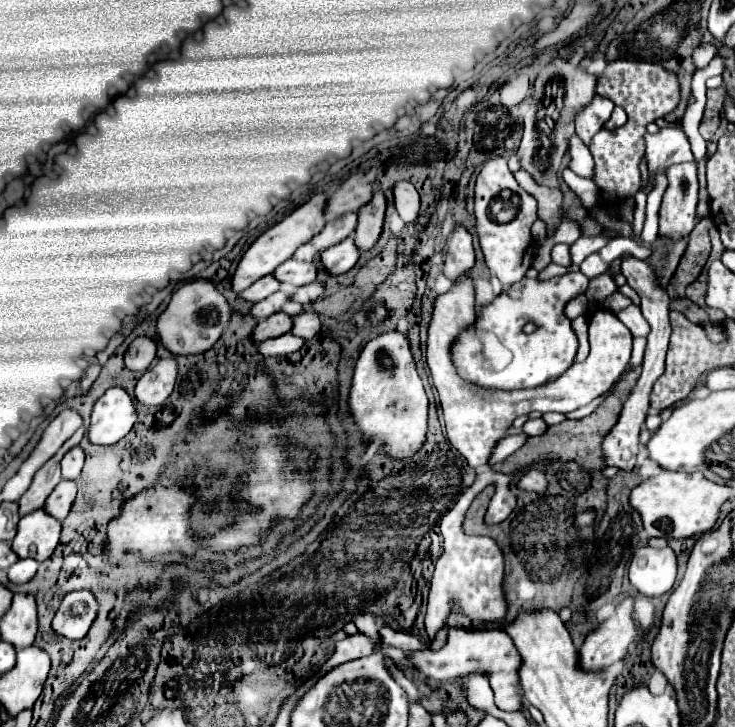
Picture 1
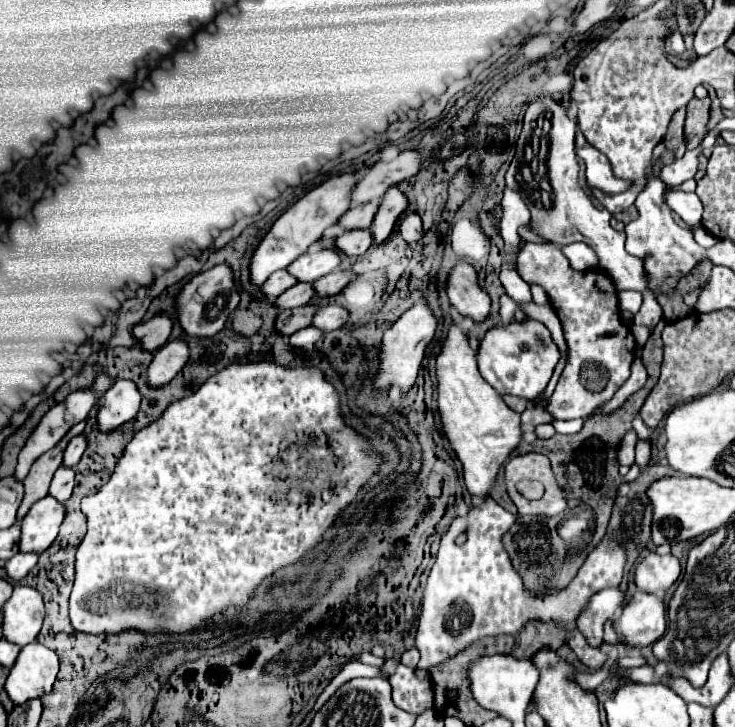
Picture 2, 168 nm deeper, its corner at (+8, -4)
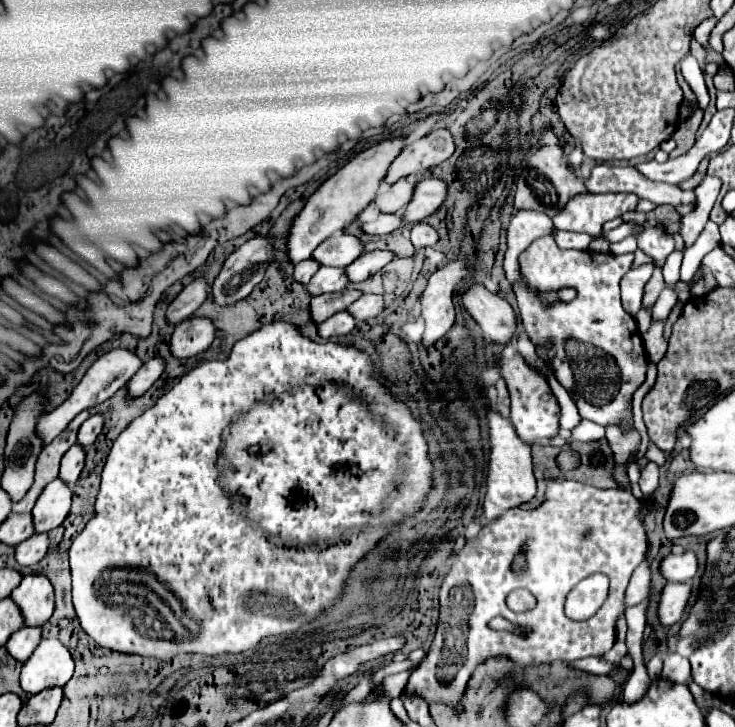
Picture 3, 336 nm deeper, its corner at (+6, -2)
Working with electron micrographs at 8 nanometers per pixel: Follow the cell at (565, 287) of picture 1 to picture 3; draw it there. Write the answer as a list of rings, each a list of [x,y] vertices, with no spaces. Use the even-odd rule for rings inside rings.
[[[513,355],[511,359],[497,357],[497,363],[499,363],[501,377],[507,383],[507,389],[511,395],[511,421],[513,421],[519,437],[527,443],[533,443],[533,441],[541,441],[541,439],[557,435],[559,407],[547,385],[545,375],[539,369],[527,365],[523,355]]]

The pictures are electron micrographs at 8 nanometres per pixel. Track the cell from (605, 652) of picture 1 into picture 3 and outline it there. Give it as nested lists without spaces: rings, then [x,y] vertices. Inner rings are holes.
[[[667,583],[661,589],[659,605],[657,605],[657,619],[661,627],[671,627],[683,619],[683,609],[689,601],[691,587],[687,583]]]

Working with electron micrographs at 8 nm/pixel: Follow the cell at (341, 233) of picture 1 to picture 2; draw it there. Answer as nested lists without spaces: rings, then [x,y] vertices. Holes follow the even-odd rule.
[[[371,201],[371,203],[361,203],[355,205],[353,209],[349,209],[343,217],[341,217],[341,225],[345,225],[347,229],[369,229],[373,223],[373,217],[377,213],[377,205],[379,201]]]

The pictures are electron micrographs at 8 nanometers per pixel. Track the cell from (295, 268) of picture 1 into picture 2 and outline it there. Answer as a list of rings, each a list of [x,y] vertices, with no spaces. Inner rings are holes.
[[[335,247],[321,249],[317,253],[305,253],[293,265],[287,267],[299,281],[317,281],[341,265],[341,253]]]

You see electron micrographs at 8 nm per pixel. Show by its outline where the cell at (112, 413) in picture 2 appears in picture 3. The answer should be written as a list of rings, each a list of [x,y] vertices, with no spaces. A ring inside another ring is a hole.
[[[155,357],[155,359],[149,359],[147,363],[143,363],[143,367],[129,379],[127,383],[127,395],[131,399],[135,397],[141,397],[145,395],[145,391],[149,391],[149,387],[159,379],[159,375],[163,373],[163,367],[165,367],[165,361]]]

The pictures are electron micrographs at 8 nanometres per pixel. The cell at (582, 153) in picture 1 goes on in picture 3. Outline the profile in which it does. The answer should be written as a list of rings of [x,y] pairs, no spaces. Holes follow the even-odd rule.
[[[607,193],[607,195],[577,195],[563,211],[553,217],[557,229],[585,231],[589,235],[599,235],[601,225],[609,219],[621,217],[635,211],[637,195],[631,193]]]

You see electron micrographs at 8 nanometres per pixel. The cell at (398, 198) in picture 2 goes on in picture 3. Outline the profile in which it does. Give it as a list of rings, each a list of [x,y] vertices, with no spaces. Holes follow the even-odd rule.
[[[423,179],[415,185],[413,197],[407,205],[407,209],[401,213],[403,223],[419,223],[425,217],[429,217],[435,209],[441,207],[445,201],[447,185],[439,179]]]

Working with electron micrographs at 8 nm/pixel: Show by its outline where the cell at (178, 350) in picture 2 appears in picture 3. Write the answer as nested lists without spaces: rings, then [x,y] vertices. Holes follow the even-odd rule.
[[[189,317],[179,323],[173,331],[169,351],[175,359],[189,359],[191,355],[203,353],[215,339],[215,329],[211,319]]]

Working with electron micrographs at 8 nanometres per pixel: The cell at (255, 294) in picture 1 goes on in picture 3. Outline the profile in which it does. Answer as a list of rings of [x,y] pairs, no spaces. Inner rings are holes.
[[[307,259],[307,261],[303,261],[303,263],[297,263],[295,265],[295,269],[293,269],[293,279],[297,281],[297,283],[303,283],[303,285],[307,285],[309,283],[309,279],[315,275],[315,271],[317,271],[319,267],[313,263],[313,259]]]

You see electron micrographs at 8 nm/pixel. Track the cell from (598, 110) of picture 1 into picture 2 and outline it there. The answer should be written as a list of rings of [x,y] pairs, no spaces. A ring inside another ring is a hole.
[[[583,147],[577,149],[577,155],[585,161],[587,165],[587,183],[599,191],[603,191],[605,195],[617,195],[617,193],[625,193],[633,187],[633,181],[625,181],[613,175],[613,169],[609,165],[609,159],[599,153],[593,147]]]

